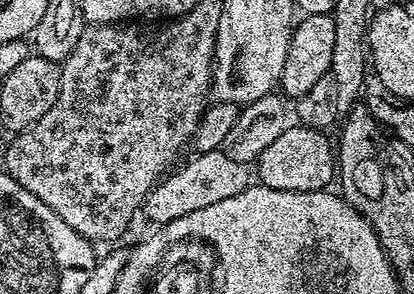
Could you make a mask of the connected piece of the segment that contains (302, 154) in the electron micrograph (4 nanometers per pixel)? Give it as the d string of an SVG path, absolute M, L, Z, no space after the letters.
M303 124L289 125L288 129L282 132L276 140L271 141L261 154L254 161L254 168L258 177L259 185L275 190L285 190L286 192L318 192L328 190L333 185L338 174L338 158L334 153L334 146L328 143L329 135L322 130L314 130L311 126Z

